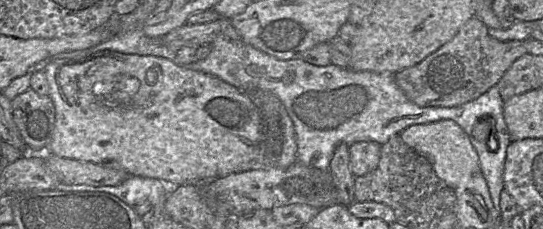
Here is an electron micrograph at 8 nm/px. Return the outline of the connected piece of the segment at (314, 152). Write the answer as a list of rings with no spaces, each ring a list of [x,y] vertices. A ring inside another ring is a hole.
[[[221,17],[220,30],[211,47],[211,52],[204,60],[180,66],[215,76],[243,92],[261,89],[277,96],[293,122],[297,161],[300,164],[328,170],[335,148],[340,143],[351,145],[369,141],[383,145],[410,126],[452,120],[467,134],[477,152],[493,205],[501,213],[504,165],[507,148],[512,141],[504,119],[504,101],[497,86],[491,87],[477,99],[456,107],[420,107],[411,102],[398,87],[395,74],[357,72],[332,63],[316,66],[302,59],[279,60],[245,43],[227,18]],[[482,119],[487,119],[484,124],[490,122],[486,127],[491,126],[493,134],[484,137],[486,141],[479,141],[473,136],[474,126]]]

